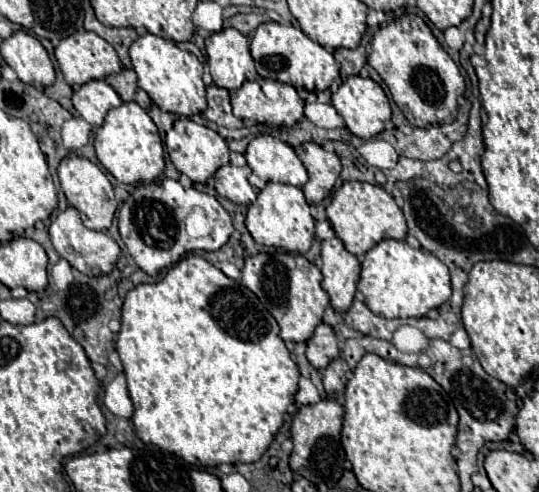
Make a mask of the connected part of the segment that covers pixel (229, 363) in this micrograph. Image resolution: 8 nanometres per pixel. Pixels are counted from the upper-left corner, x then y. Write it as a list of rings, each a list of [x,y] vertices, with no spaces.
[[[187,256],[171,268],[163,280],[153,284],[139,284],[133,290],[127,292],[123,308],[121,308],[121,330],[117,334],[115,350],[123,362],[123,370],[127,376],[127,390],[135,406],[133,424],[135,432],[145,444],[155,444],[161,450],[167,450],[179,458],[183,458],[191,466],[217,466],[217,464],[237,464],[237,462],[257,462],[263,452],[269,448],[271,440],[283,426],[283,416],[287,412],[287,406],[295,402],[297,392],[297,380],[299,380],[299,368],[291,360],[289,350],[285,348],[285,342],[279,338],[279,326],[275,318],[267,312],[267,308],[261,304],[261,300],[243,288],[239,282],[227,278],[219,268],[215,268],[211,262],[207,262],[201,256]]]

